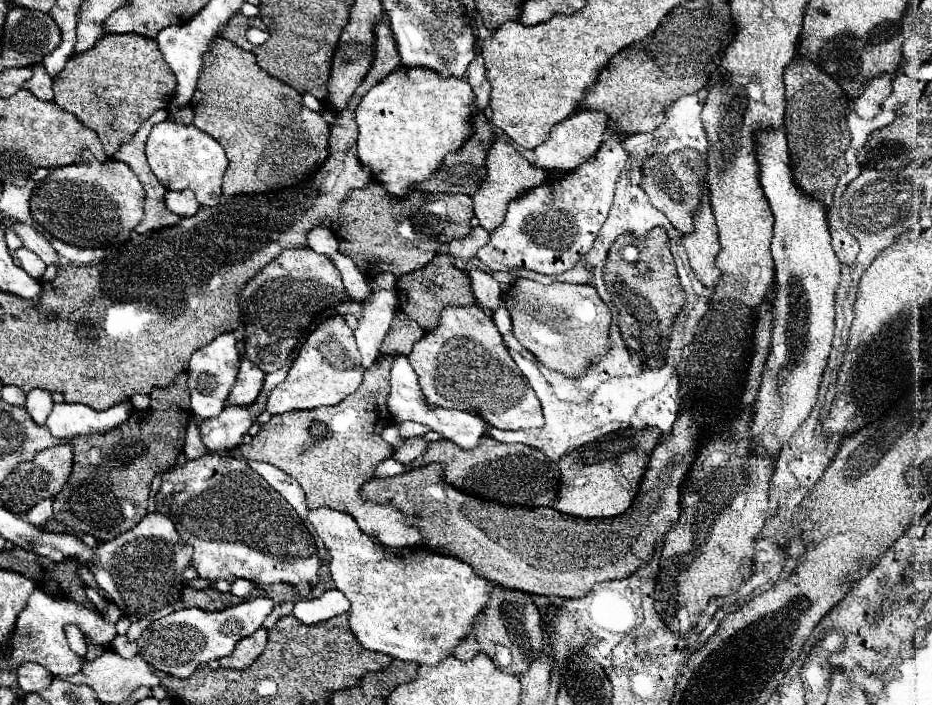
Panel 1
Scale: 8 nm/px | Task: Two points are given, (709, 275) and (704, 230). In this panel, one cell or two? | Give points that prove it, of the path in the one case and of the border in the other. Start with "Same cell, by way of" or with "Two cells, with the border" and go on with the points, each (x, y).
Same cell, by way of (707, 253)

